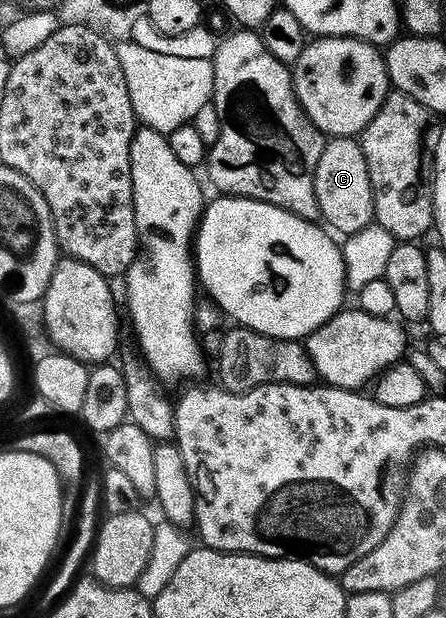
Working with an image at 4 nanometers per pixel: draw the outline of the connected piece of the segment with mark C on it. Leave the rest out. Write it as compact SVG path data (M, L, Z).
M330 137L327 140L324 151L320 151L320 163L316 163L316 203L320 203L321 220L335 234L349 235L372 224L374 192L361 140L354 137Z

